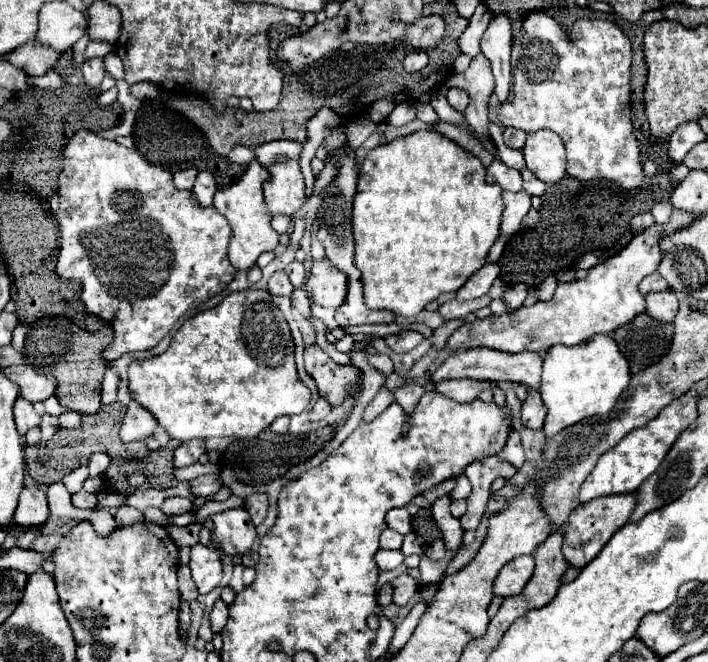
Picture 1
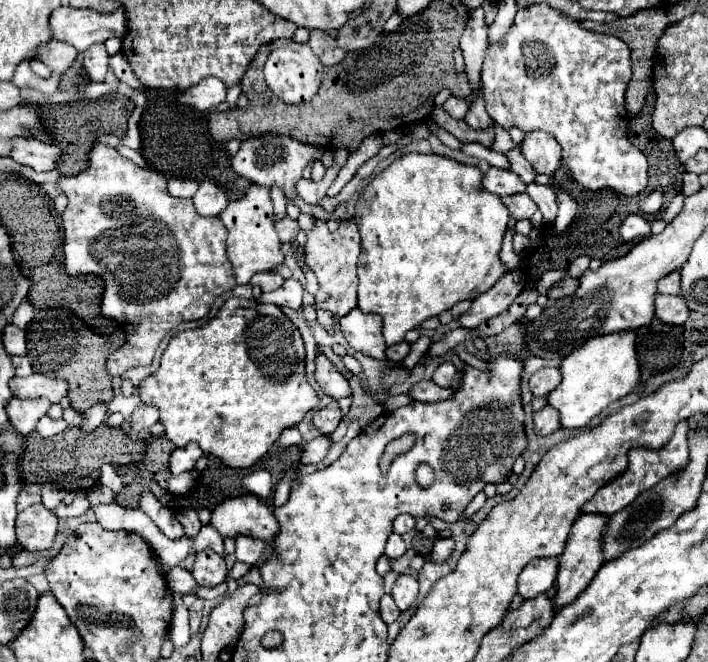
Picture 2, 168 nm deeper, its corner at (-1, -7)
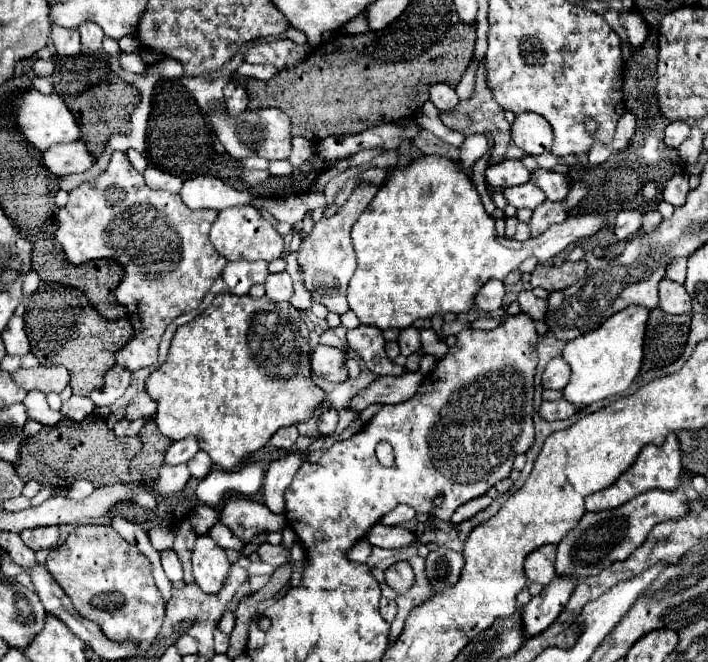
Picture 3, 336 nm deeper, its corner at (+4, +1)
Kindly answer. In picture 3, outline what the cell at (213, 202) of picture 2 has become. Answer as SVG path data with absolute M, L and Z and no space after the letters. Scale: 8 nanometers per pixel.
M199 175L187 179L181 187L181 199L189 209L223 211L235 205L249 205L255 197L249 191L237 191L217 177Z

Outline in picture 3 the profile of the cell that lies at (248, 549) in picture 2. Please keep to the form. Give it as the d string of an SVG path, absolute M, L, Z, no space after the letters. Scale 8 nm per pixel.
M263 543L259 545L257 553L261 555L261 559L273 567L281 567L281 565L287 565L289 563L289 549L285 549L283 545L269 545L269 543Z

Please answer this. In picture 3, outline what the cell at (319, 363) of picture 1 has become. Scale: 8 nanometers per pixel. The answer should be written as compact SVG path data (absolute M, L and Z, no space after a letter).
M317 345L311 353L311 367L317 377L323 377L327 381L339 383L347 379L347 367L345 367L345 349L337 347L325 347Z

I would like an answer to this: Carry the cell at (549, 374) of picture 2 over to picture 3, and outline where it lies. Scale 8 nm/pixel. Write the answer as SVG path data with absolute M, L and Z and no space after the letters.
M553 357L543 371L543 389L563 389L571 379L571 367L565 359Z

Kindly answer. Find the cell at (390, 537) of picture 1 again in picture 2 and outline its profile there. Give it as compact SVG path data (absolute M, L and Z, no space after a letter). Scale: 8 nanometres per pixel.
M392 533L392 535L388 537L388 541L386 541L386 551L384 551L384 553L386 553L390 559L396 559L396 557L404 555L404 551L406 551L404 539L402 539L400 535Z

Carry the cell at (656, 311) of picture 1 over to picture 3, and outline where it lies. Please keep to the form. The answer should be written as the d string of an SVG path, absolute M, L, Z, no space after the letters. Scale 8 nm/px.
M663 279L659 283L659 307L671 315L691 313L691 297L687 295L683 285Z

